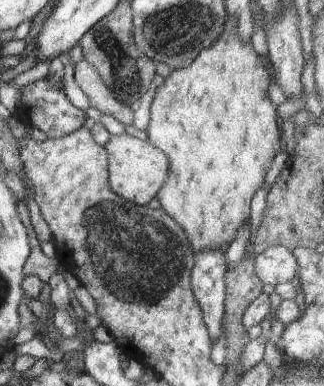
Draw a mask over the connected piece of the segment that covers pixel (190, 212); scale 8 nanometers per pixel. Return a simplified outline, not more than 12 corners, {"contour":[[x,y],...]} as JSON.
{"contour":[[221,37],[171,71],[147,141],[196,257],[226,248],[284,148],[269,60]]}

